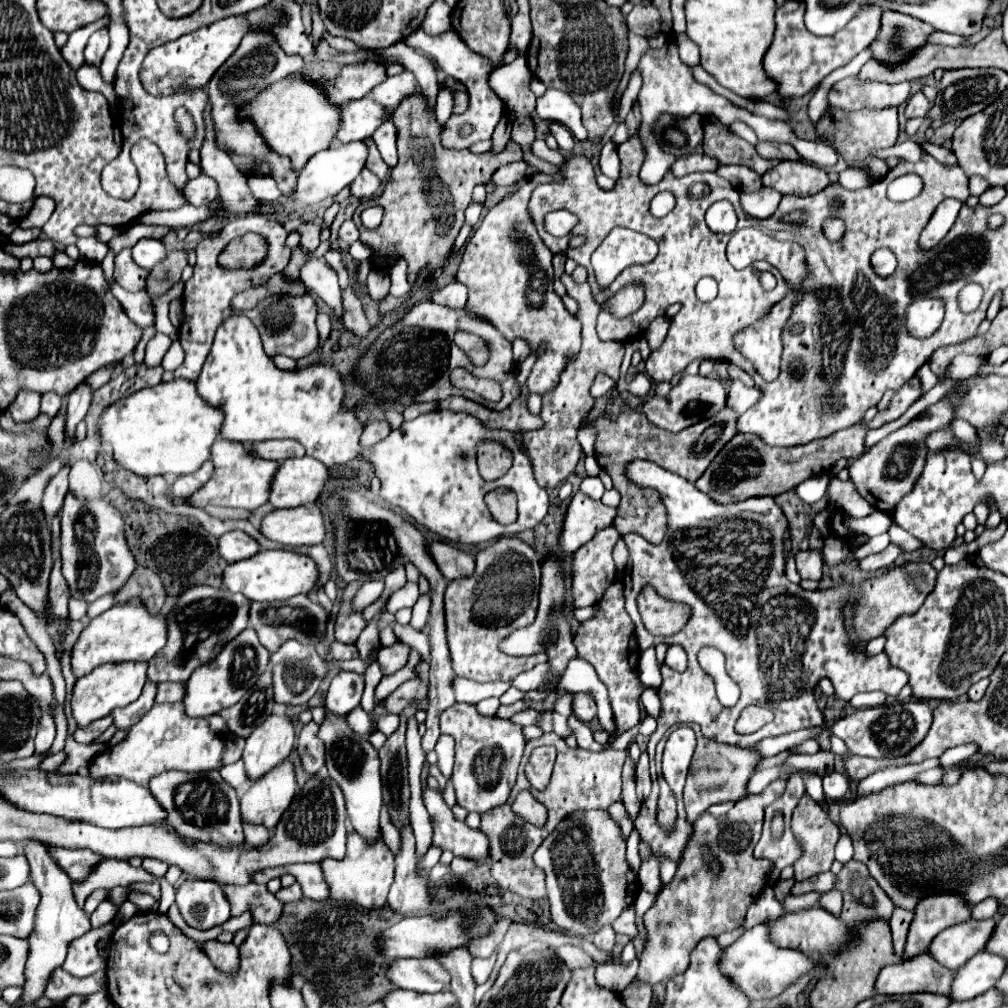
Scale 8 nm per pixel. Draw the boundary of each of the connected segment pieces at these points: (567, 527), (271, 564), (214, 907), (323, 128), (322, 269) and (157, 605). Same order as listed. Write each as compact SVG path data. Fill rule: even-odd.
M576 492L564 518L560 546L568 552L576 552L582 544L592 540L596 532L614 524L616 508L604 506L600 500L592 500L584 492Z
M260 550L252 558L230 564L224 572L224 584L230 592L240 592L248 600L258 602L288 600L298 594L310 594L314 586L318 586L318 566L306 554L290 550Z
M188 878L178 886L176 904L188 926L210 930L230 918L230 904L216 882Z
M302 76L284 78L276 84L270 84L256 100L242 108L242 116L254 120L268 144L282 156L290 156L294 168L302 168L316 152L328 148L336 138L336 120L340 120L338 104L328 100L322 84L316 84Z
M308 256L306 262L300 266L300 280L306 284L308 290L314 290L332 310L334 322L340 324L342 316L342 292L338 286L336 270L324 260L316 256Z
M138 566L136 572L132 572L132 576L128 578L128 584L124 584L124 588L116 594L116 604L126 602L134 596L142 598L150 612L160 612L166 600L166 590L160 576L150 568Z

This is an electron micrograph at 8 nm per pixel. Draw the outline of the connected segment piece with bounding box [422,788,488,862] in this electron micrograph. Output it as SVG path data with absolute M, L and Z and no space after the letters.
M428 788L422 798L434 828L432 834L434 846L442 850L450 850L458 858L468 858L476 862L488 860L488 836L484 836L484 832L472 830L464 822L458 822L452 816L440 792Z

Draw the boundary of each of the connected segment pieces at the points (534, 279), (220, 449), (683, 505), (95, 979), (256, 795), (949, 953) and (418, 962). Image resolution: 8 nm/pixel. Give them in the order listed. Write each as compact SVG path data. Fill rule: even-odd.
M540 172L532 174L520 182L518 190L514 190L504 200L500 200L494 208L490 208L490 212L486 214L486 218L482 220L482 224L478 226L474 236L468 240L458 274L456 274L456 280L468 286L468 304L466 306L474 316L490 320L508 340L522 336L532 344L532 348L540 342L546 342L548 348L546 348L546 352L540 354L540 358L534 364L534 368L528 376L528 382L526 382L528 392L538 392L538 394L544 394L558 384L558 378L566 366L566 360L572 358L580 350L580 322L564 308L560 296L556 296L556 292L554 292L552 252L540 240L534 220L528 214L528 200L530 200L532 190L544 182L550 182L550 180L552 178L546 174L540 174Z
M216 440L212 446L212 462L216 466L214 476L194 492L194 496L188 500L188 504L196 508L204 508L208 504L212 506L230 506L230 508L242 508L242 510L256 510L262 504L268 502L268 492L272 484L272 476L276 474L276 462L258 458L250 454L244 444L232 442L232 440Z
M634 460L628 466L628 478L638 486L656 488L664 498L670 518L668 534L658 546L648 544L638 534L624 536L624 542L630 550L624 572L624 594L628 614L636 626L638 648L644 652L656 644L680 644L688 654L688 668L684 672L662 668L664 682L658 688L662 710L658 716L658 728L648 742L652 790L634 820L634 828L640 832L642 842L650 846L650 856L640 864L638 880L642 890L656 892L660 886L660 860L670 858L672 862L680 864L684 850L692 840L692 826L686 820L684 804L678 804L678 822L672 834L662 834L656 822L659 796L656 744L670 726L680 722L696 722L702 726L702 734L706 738L736 744L740 748L754 748L766 736L778 736L810 726L824 726L824 716L816 708L814 700L814 686L824 676L832 680L840 700L850 700L858 692L872 690L898 696L898 692L908 684L908 674L904 674L900 668L892 668L886 654L866 658L864 654L852 650L840 616L840 608L848 598L846 586L820 594L808 592L806 596L800 586L794 586L786 578L784 536L788 532L788 522L786 518L774 520L774 508L768 508L768 500L772 500L772 496L760 498L760 512L744 510L740 504L734 508L728 504L716 504L692 482L648 460ZM644 584L652 584L652 588L656 588L656 592L668 600L688 604L692 616L688 618L688 624L674 636L650 636L644 628L636 608L636 596ZM706 646L724 652L726 672L740 686L740 700L732 708L724 708L718 702L714 678L696 662L698 652ZM750 704L770 708L774 712L774 722L750 736L740 736L734 732L734 724L740 712Z
M58 968L46 988L46 998L54 1004L60 1006L68 996L72 994L92 994L98 990L107 990L106 971L100 970L92 974L90 978L76 978L68 972L64 972L62 968Z
M284 760L280 768L272 768L268 776L254 780L240 800L242 820L264 824L268 830L276 826L282 812L296 794L296 772L292 760Z
M994 918L988 920L966 920L940 932L928 952L946 968L960 970L976 952L984 950L984 944L992 938L996 928Z
M408 958L394 960L388 978L402 990L440 992L450 984L448 970L434 958Z

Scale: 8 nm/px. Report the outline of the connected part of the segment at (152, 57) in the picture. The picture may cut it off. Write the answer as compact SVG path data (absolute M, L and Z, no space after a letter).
M228 16L224 20L218 20L210 26L204 26L196 32L190 32L176 42L158 46L148 52L144 64L142 64L142 86L154 94L170 94L178 90L178 86L190 86L190 88L204 88L212 74L230 58L230 54L238 48L240 40L248 32L248 16Z

